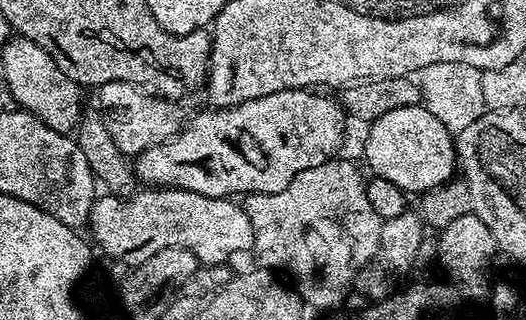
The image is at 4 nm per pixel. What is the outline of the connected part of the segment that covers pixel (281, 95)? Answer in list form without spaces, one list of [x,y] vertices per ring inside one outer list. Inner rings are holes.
[[[313,89],[280,91],[267,97],[243,101],[234,107],[204,109],[190,123],[188,120],[172,139],[149,147],[136,156],[136,178],[145,185],[178,187],[216,199],[283,193],[283,189],[287,189],[287,185],[291,185],[299,173],[328,163],[340,152],[337,150],[345,135],[347,116],[336,98],[328,99],[325,95],[328,94]]]

